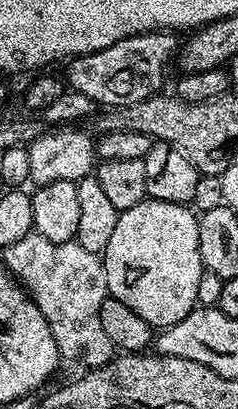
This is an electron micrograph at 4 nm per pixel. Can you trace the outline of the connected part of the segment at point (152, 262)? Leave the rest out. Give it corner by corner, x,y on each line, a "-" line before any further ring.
145,200
134,204
134,208
120,211
118,224
114,224
114,232
110,235
110,244
106,244
102,255
109,295
122,300
126,308
138,312
138,316
153,328
178,324
198,305
198,284
205,269
198,252
200,224
197,215
192,215
188,209
187,205
178,202

